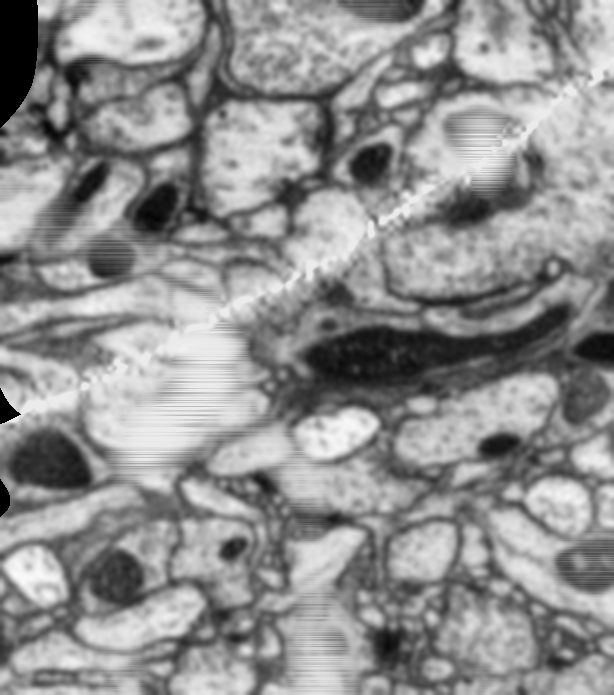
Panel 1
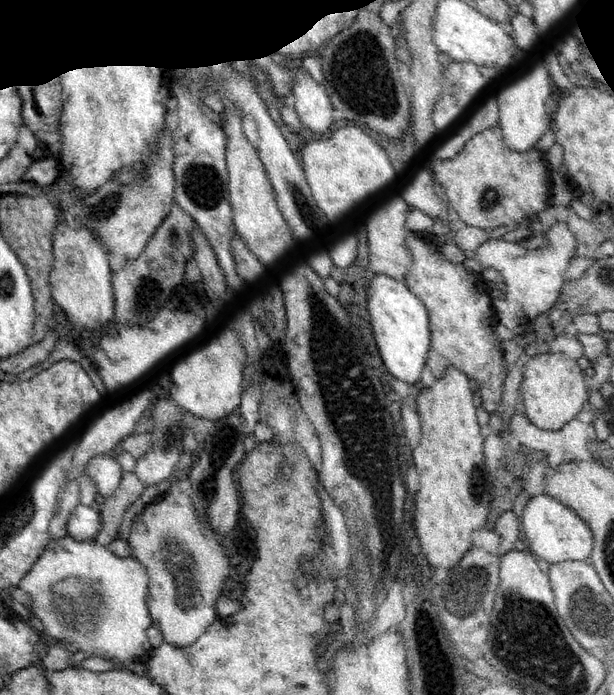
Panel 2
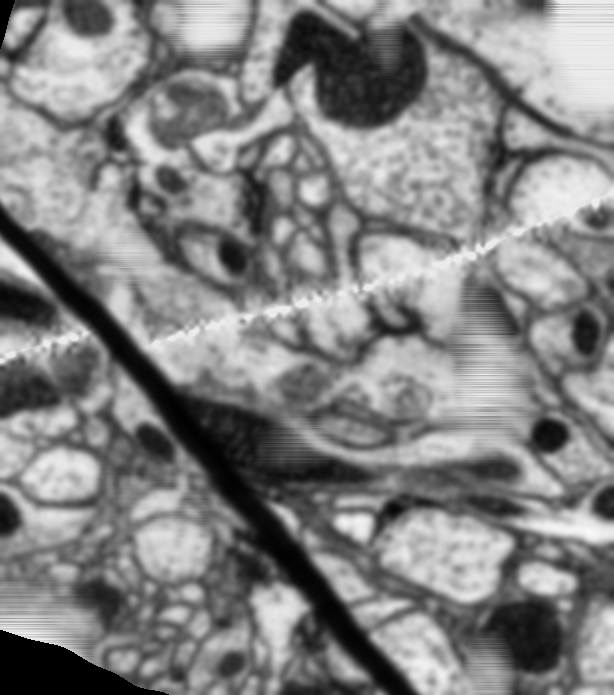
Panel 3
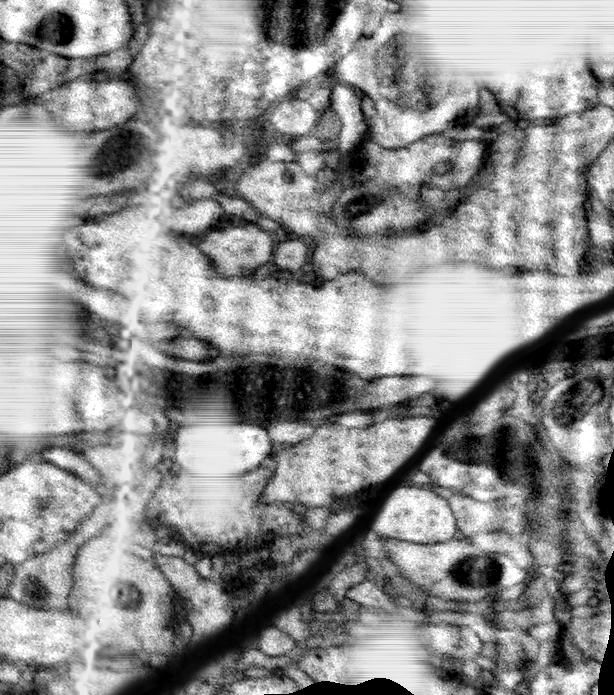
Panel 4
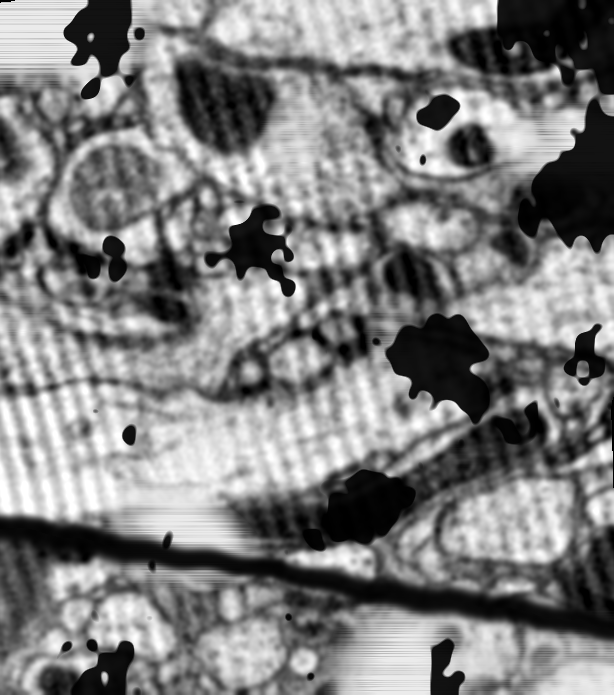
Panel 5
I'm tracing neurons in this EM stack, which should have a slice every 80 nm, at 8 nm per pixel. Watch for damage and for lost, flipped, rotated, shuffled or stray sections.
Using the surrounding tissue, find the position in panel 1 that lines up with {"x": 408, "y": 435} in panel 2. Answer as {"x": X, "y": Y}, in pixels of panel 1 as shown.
{"x": 423, "y": 399}

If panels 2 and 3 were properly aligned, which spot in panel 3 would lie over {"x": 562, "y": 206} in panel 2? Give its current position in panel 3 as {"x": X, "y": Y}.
{"x": 309, "y": 674}

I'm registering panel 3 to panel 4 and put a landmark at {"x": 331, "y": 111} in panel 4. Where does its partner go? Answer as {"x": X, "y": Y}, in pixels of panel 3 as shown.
{"x": 285, "y": 164}

